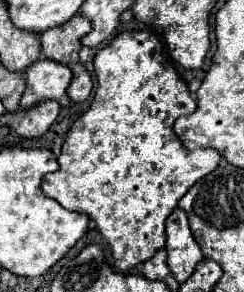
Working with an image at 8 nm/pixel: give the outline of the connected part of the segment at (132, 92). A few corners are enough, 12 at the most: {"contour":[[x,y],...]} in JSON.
{"contour":[[154,32],[94,56],[92,106],[42,192],[90,216],[114,268],[216,170],[172,124],[186,82]]}

